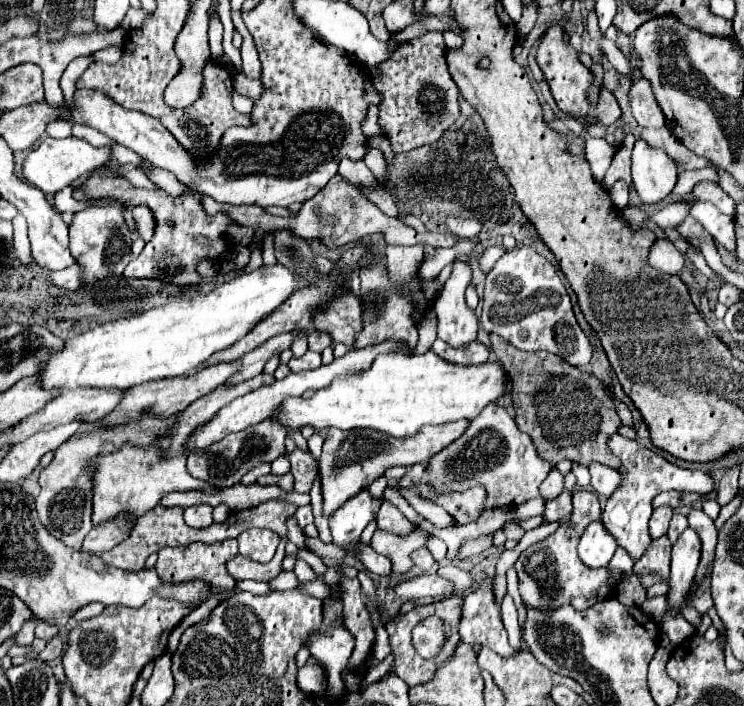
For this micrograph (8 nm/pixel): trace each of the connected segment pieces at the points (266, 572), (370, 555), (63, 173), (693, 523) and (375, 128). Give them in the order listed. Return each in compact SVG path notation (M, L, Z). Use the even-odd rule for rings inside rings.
M285 541L279 543L276 553L269 563L262 565L261 563L246 559L238 553L229 561L227 571L233 575L235 581L243 581L243 579L273 581L273 579L283 571L283 569L281 569L283 557L285 557Z
M361 543L357 545L357 553L355 557L359 557L359 561L375 575L389 575L391 573L391 561L383 555L377 555L371 547L363 547Z
M47 137L37 149L33 149L27 155L27 159L23 163L23 175L25 175L27 183L35 185L43 193L57 193L63 187L71 185L81 175L93 171L99 165L105 165L107 161L111 161L111 145L93 147L85 139L77 139L77 137L65 137L65 139Z
M691 509L687 519L689 519L689 527L695 529L701 539L701 561L699 561L697 575L695 575L695 587L701 587L701 583L707 579L707 571L713 565L713 553L715 553L715 545L717 545L717 529L715 529L713 519L709 515L705 515L701 509Z
M369 105L367 107L367 115L361 121L361 129L367 136L383 136L383 131L378 125L378 107L377 105Z

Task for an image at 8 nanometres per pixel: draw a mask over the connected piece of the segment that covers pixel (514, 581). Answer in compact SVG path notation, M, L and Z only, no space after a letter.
M514 566L508 569L508 571L506 572L506 580L507 580L507 593L513 598L518 612L518 621L521 633L521 650L523 650L522 646L524 645L524 639L523 639L522 625L526 620L527 613L518 591L518 577Z

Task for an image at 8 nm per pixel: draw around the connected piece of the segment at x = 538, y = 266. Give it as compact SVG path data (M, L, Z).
M511 249L487 273L483 291L481 325L489 333L497 333L517 349L549 351L575 367L591 361L591 343L579 327L569 293L555 273L553 265L535 249Z

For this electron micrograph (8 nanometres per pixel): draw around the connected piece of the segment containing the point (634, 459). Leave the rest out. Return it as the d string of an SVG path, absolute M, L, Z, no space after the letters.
M619 433L609 435L607 445L609 445L611 453L621 459L623 473L621 473L619 489L615 489L615 493L607 499L601 521L607 527L607 531L617 539L619 547L627 549L633 559L639 559L651 543L647 523L649 523L651 513L653 513L653 509L651 509L653 497L661 491L671 491L671 489L673 491L693 491L693 493L699 493L699 495L707 495L715 489L715 481L705 471L691 471L691 469L675 467L673 463L669 463L661 455L653 453L651 449L647 449L647 447L639 445L637 441L627 439Z

